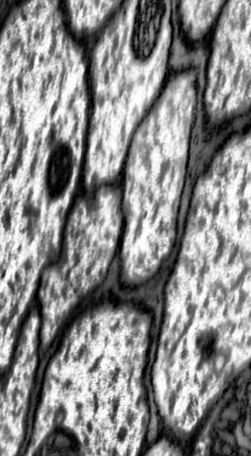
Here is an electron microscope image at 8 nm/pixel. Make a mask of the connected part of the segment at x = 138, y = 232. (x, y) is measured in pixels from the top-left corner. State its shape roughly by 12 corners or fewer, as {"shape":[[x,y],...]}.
{"shape":[[197,74],[170,76],[122,174],[122,282],[176,242]]}

